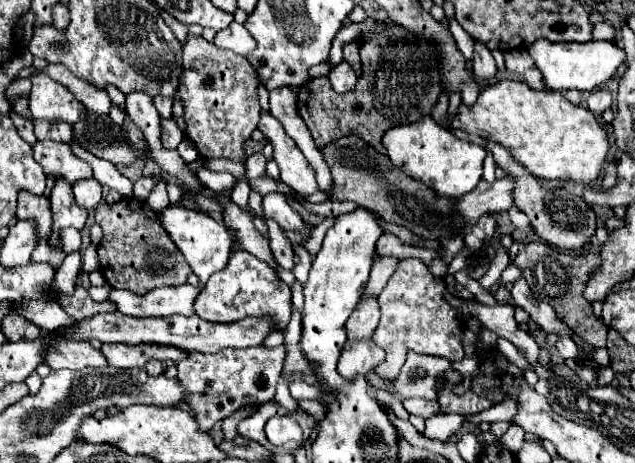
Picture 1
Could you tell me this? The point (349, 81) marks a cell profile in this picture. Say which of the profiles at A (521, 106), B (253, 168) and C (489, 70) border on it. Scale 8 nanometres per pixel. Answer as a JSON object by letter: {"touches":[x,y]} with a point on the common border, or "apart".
{"A":"apart","B":"apart","C":"apart"}

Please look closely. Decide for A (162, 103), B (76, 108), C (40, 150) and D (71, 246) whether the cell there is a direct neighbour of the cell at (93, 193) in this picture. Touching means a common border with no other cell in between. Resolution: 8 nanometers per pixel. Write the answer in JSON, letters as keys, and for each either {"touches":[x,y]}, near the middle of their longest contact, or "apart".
{"A":"apart","B":"apart","C":{"touches":[81,179]},"D":"apart"}

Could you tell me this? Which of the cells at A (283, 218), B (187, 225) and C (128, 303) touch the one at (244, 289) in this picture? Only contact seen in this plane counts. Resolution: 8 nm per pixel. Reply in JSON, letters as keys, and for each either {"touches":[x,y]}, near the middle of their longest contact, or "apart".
{"A":"apart","B":{"touches":[217,271]},"C":{"touches":[194,301]}}

